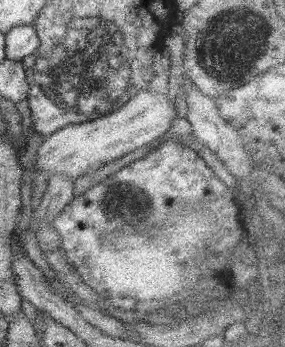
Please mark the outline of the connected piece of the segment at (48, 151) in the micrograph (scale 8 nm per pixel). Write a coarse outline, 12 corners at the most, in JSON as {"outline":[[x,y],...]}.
{"outline":[[148,88],[43,137],[34,166],[78,178],[162,136],[173,100]]}

